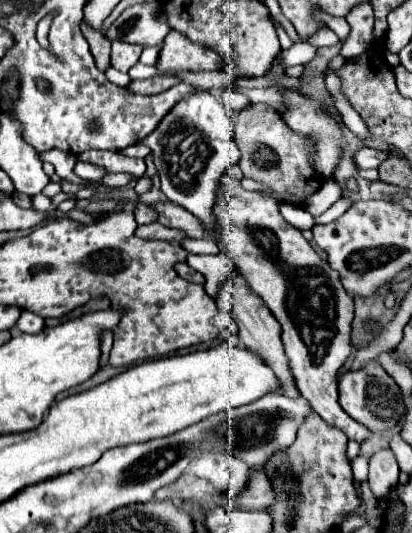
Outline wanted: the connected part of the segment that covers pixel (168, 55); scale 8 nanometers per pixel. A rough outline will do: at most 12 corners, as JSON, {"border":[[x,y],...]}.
{"border":[[184,33],[164,39],[158,69],[222,69],[216,51]]}

